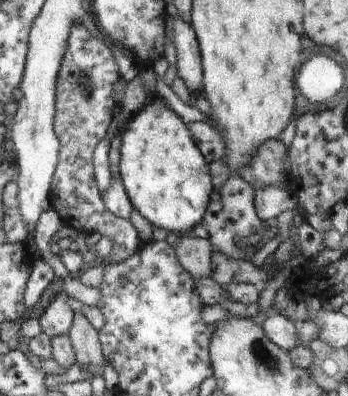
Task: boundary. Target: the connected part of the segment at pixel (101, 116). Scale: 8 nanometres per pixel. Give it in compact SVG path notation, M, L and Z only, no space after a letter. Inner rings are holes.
M75 20L71 26L71 33L67 38L67 49L63 52L63 59L59 68L56 83L55 113L53 130L59 139L58 167L50 185L50 205L59 214L65 226L79 229L85 234L99 233L101 236L113 240L111 253L102 261L103 264L117 264L131 258L140 249L140 237L130 220L123 220L111 214L105 208L99 188L94 176L93 154L97 144L108 134L112 122L113 108L115 108L115 92L113 86L120 78L120 73L115 64L111 50L94 34L84 28L82 20Z

